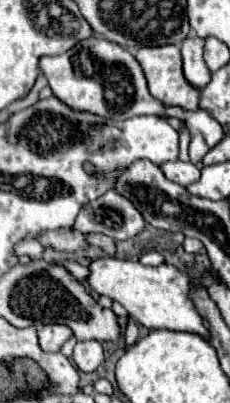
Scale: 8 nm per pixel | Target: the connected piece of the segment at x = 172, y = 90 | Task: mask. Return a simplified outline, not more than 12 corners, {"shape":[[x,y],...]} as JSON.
{"shape":[[176,45],[142,47],[136,59],[150,93],[198,109],[198,87]]}

